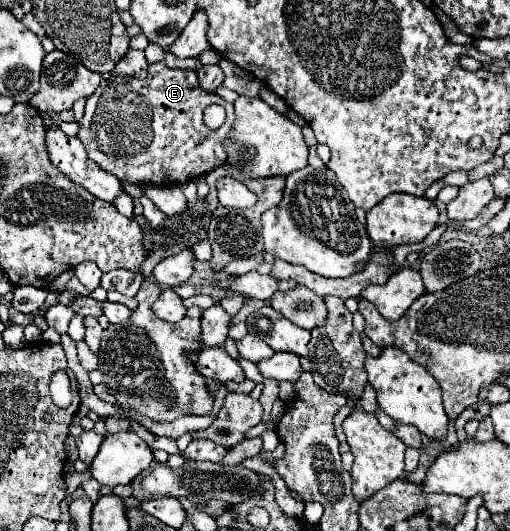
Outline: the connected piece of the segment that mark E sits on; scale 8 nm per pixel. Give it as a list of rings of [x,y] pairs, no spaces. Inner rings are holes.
[[[155,63],[149,65],[149,75],[145,79],[123,75],[103,79],[97,91],[87,99],[85,115],[77,123],[77,137],[91,161],[103,171],[115,173],[119,179],[137,185],[175,185],[177,181],[207,175],[223,165],[227,157],[223,139],[231,131],[233,121],[233,103],[203,91],[195,71],[179,71],[169,69],[165,63]],[[213,103],[227,111],[225,123],[215,131],[203,123],[203,109]]]

